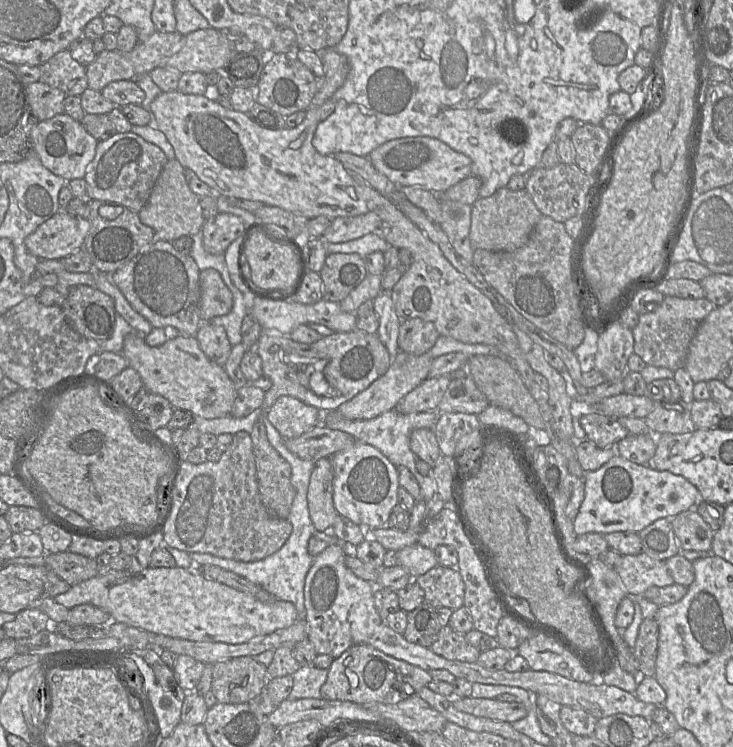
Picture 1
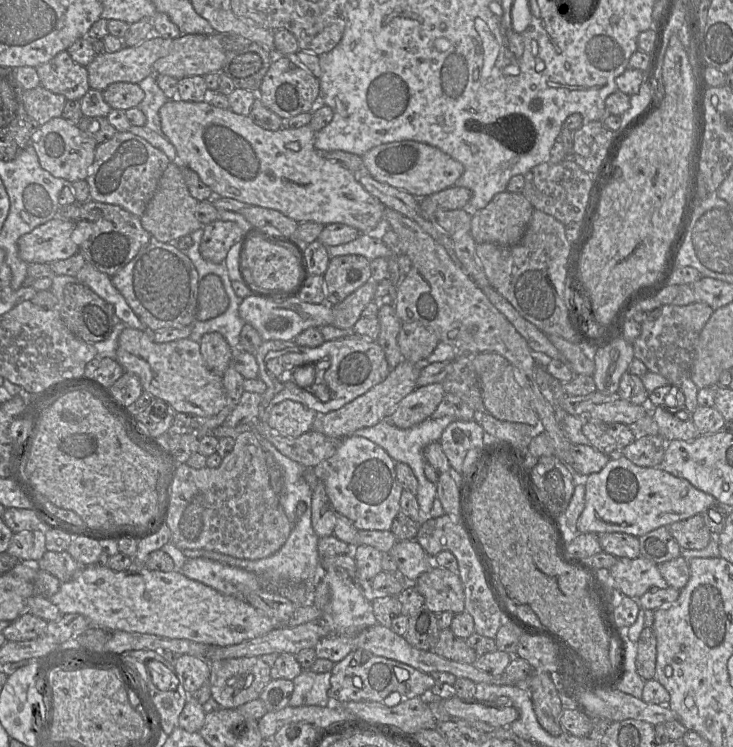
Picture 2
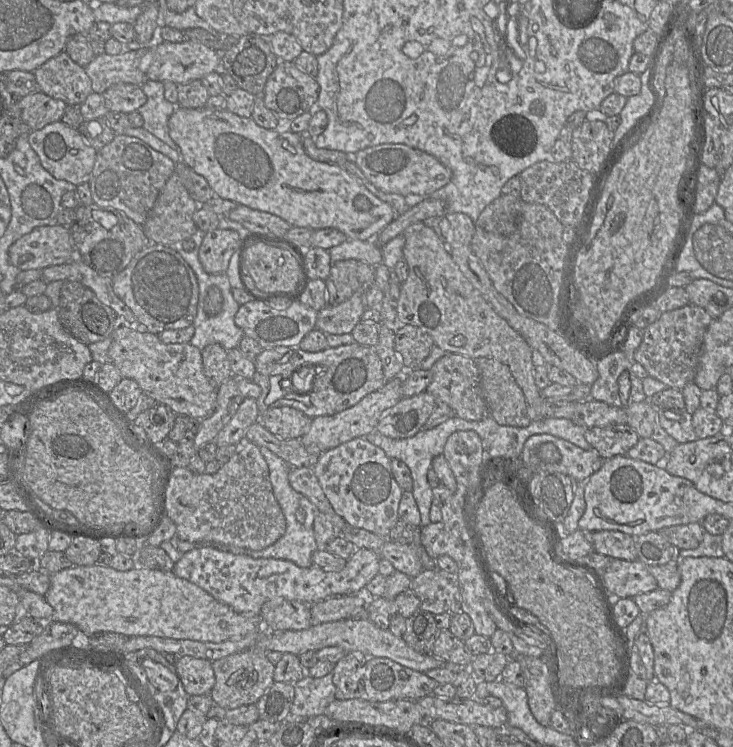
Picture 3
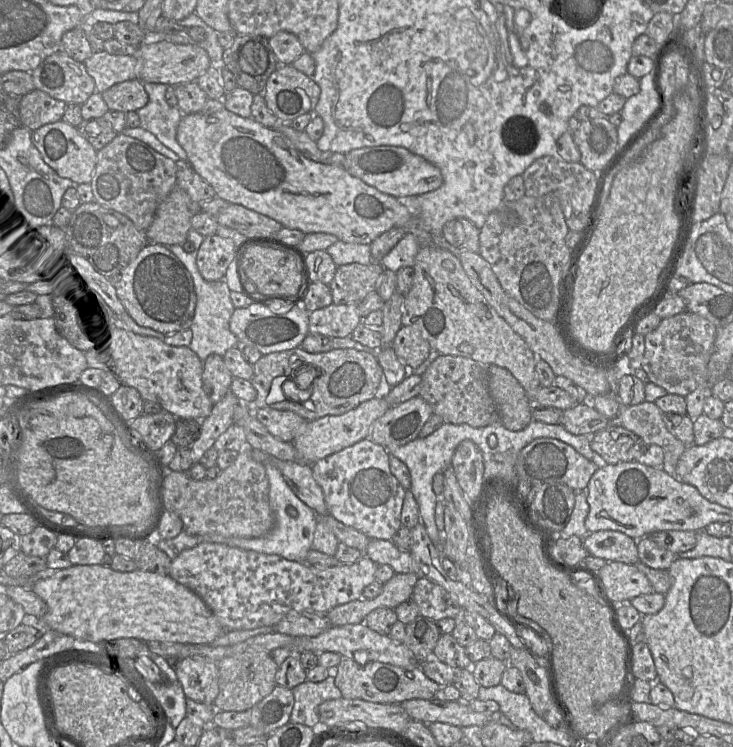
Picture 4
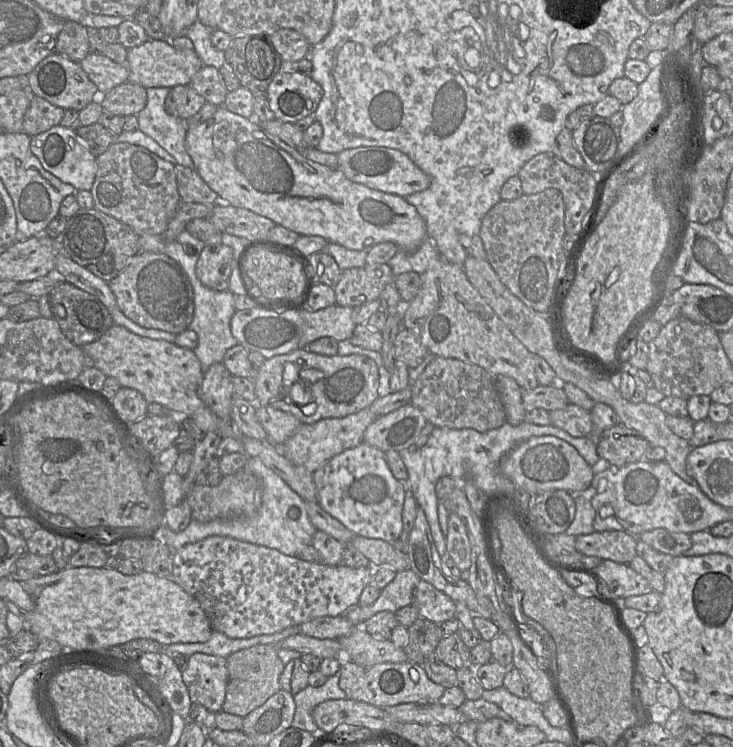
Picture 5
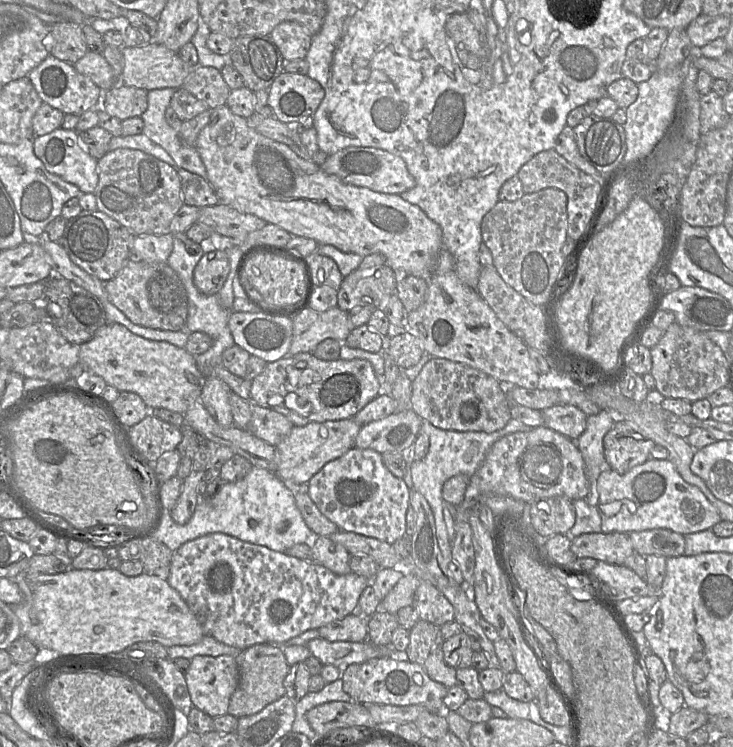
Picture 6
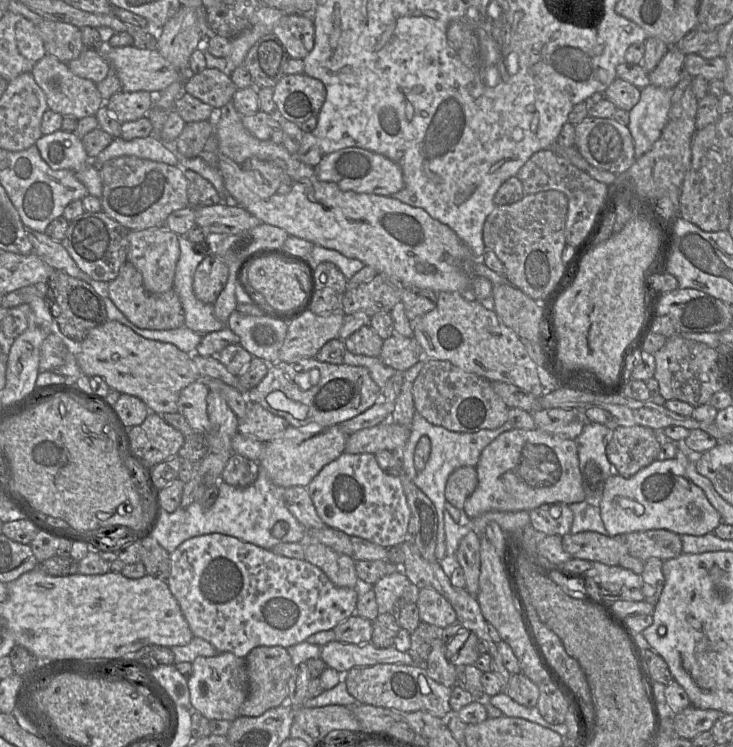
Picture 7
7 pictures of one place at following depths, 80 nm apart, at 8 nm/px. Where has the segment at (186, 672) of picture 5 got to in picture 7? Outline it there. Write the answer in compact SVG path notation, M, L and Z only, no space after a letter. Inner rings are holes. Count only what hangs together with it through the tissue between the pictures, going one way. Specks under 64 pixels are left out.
M224 652L213 657L198 656L192 662L192 674L187 679L193 709L208 720L233 722L249 694L249 676L245 658Z

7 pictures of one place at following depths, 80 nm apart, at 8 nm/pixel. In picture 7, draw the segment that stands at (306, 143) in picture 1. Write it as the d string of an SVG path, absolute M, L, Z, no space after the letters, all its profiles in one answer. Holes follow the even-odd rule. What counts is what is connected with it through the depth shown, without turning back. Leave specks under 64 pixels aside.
M232 101L220 108L221 117L214 128L214 134L218 139L218 165L217 168L222 175L226 191L236 200L237 206L242 207L250 214L259 219L260 223L270 224L285 230L290 236L310 241L327 249L337 250L351 259L358 259L364 265L374 268L377 273L384 273L402 282L403 286L414 286L439 292L458 292L469 300L476 300L471 292L473 276L474 256L471 250L460 240L456 233L447 225L432 218L424 209L413 207L403 203L391 196L381 196L368 193L356 193L354 191L343 191L334 182L325 182L318 179L315 169L301 162L295 155L291 154L282 144L271 141L260 140L254 137L243 125L242 116L235 109Z

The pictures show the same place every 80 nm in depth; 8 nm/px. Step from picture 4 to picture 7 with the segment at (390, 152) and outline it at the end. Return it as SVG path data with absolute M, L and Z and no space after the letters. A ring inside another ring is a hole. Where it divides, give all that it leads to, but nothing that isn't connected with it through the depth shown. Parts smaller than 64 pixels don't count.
M359 147L344 148L322 156L314 167L319 180L334 182L343 191L390 196L404 188L400 166L391 159Z

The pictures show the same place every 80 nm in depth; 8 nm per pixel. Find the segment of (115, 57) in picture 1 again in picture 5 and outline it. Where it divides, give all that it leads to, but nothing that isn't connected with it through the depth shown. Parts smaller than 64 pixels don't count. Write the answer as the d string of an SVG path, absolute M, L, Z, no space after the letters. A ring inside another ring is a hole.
M89 53L79 62L79 65L96 85L99 95L127 82L129 79L127 65L116 63L104 54Z

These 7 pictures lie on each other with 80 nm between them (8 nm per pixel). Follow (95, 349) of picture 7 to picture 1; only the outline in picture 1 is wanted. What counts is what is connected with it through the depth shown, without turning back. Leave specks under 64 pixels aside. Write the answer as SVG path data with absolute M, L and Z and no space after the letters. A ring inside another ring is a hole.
M135 331L127 334L122 355L128 366L139 373L148 392L166 398L174 409L187 410L205 419L230 415L238 390L224 367L204 354L195 336L179 335L158 347L149 346L144 337Z

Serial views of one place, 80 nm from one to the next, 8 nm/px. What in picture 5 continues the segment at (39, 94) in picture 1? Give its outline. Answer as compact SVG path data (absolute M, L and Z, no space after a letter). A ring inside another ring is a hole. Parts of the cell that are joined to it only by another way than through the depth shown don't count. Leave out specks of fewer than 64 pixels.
M35 96L25 112L23 132L33 137L45 132L53 126L59 125L65 110L55 106L47 100Z

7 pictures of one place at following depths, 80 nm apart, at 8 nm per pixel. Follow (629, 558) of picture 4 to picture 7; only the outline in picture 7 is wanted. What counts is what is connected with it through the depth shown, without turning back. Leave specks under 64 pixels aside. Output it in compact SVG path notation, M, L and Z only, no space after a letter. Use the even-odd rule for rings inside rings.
M584 531L562 537L564 550L572 558L600 562L608 566L619 566L619 562L629 549L622 537L602 535Z

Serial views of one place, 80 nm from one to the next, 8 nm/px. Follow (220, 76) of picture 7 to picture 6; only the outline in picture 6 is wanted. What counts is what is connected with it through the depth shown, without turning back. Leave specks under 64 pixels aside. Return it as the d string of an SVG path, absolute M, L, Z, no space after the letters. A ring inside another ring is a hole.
M197 66L186 79L182 88L196 98L205 101L211 109L226 105L231 92L221 71L215 67Z

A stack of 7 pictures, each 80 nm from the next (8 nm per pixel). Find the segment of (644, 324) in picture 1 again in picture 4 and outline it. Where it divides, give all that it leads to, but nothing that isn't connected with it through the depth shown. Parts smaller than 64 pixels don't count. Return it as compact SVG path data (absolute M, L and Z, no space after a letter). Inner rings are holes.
M687 310L664 318L656 329L644 336L645 351L640 366L650 382L667 393L685 397L696 389L706 389L707 364L716 332L717 327L712 322Z

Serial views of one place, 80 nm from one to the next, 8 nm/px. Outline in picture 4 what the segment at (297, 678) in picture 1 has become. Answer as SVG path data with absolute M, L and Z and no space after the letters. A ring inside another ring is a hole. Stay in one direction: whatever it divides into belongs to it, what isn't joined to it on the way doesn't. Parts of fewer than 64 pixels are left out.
M337 667L328 668L329 676L321 682L305 682L293 688L294 706L290 722L314 727L319 721L318 707L325 701L342 698L340 690L335 685Z

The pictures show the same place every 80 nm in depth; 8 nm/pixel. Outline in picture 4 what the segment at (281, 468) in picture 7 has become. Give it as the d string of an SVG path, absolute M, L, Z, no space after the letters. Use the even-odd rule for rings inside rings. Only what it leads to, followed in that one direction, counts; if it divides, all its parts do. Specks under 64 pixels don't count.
M374 397L344 414L324 416L313 421L308 421L292 441L297 453L297 460L308 465L313 465L320 459L368 438L372 424L384 415L389 408L389 404L383 397Z

